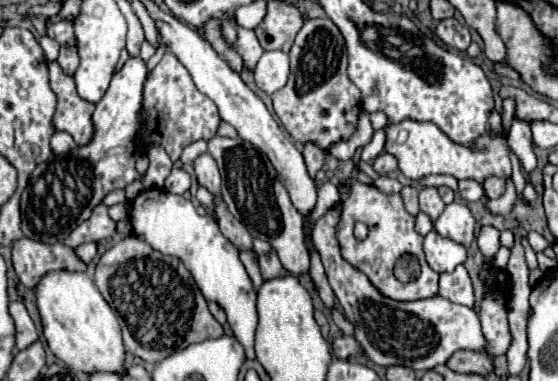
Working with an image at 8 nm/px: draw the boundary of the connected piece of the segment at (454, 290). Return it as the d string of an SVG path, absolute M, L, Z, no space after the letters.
M458 266L454 272L444 272L440 274L440 296L464 304L464 306L474 306L474 292L472 292L472 282L464 266Z

